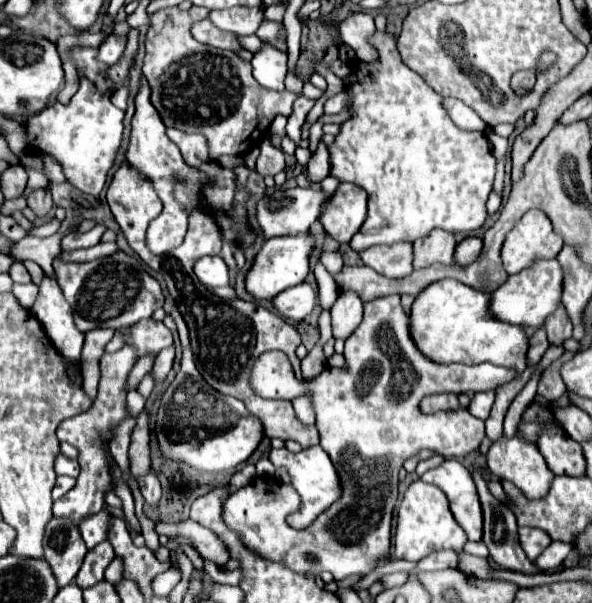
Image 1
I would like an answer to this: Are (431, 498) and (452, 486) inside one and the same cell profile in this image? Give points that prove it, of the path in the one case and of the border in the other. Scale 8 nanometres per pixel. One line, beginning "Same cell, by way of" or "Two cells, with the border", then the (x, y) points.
Two cells, with the border (421, 479), (423, 482), (438, 486), (440, 491), (447, 495), (451, 512), (459, 526), (465, 531), (468, 540)

